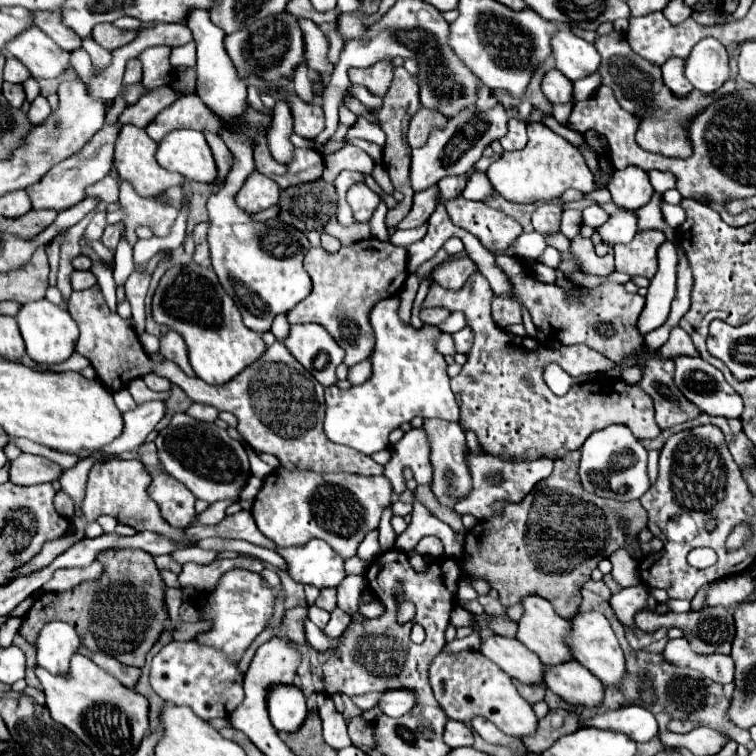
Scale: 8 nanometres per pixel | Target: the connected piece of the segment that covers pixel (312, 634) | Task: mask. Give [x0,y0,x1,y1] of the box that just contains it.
[304,619,340,653]

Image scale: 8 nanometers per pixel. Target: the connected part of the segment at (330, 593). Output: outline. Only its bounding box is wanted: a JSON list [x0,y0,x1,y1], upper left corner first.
[314,589,336,611]

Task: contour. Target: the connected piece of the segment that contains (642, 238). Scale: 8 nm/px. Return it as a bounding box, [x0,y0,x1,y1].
[614,231,666,279]

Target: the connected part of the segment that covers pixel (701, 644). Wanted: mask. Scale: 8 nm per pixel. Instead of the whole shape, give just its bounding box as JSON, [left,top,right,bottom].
[664,607,734,655]

